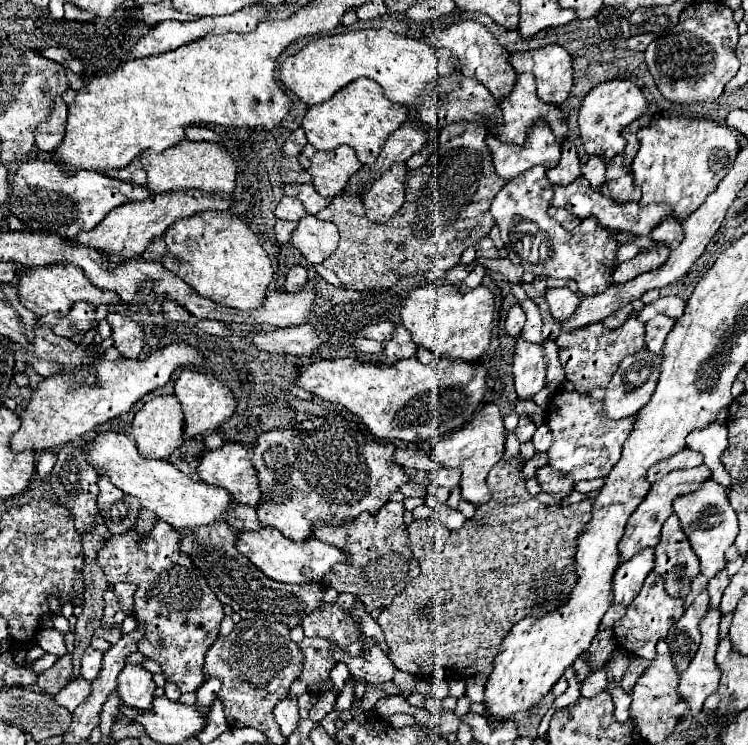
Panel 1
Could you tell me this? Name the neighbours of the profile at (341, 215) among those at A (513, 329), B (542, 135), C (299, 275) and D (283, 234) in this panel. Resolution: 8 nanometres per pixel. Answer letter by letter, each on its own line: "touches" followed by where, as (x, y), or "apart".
A: apart
B: touches (492, 161)
C: apart
D: apart

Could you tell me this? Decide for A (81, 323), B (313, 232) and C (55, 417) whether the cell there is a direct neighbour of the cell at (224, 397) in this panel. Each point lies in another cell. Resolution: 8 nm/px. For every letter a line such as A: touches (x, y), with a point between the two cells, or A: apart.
A: apart
B: apart
C: touches (196, 368)

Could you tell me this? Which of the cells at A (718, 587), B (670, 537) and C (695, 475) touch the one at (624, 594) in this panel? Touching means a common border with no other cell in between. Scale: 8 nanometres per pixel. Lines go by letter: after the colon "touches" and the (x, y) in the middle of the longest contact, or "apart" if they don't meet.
A: apart
B: touches (653, 559)
C: touches (637, 552)

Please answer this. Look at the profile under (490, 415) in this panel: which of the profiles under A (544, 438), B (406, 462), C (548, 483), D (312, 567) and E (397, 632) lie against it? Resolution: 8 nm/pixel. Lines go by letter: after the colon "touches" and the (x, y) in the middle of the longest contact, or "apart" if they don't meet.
A: apart
B: touches (432, 459)
C: apart
D: apart
E: touches (487, 484)

